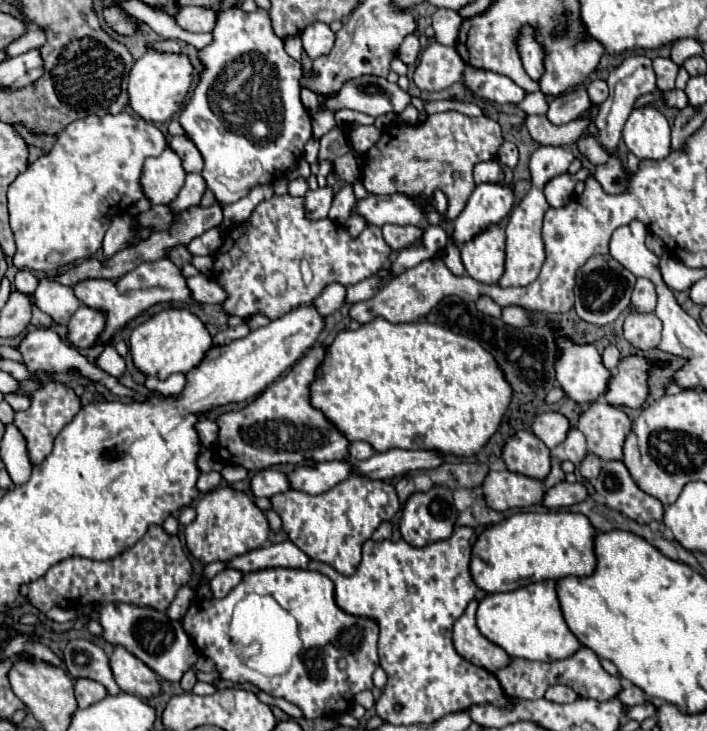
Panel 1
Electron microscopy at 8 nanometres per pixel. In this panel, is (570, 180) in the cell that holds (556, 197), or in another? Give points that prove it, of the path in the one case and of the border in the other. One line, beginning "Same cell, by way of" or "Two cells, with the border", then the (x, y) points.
Same cell, by way of (558, 185)

